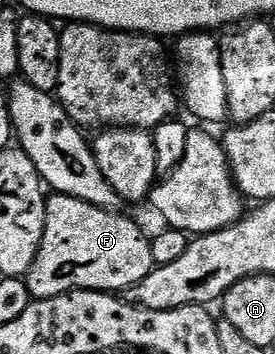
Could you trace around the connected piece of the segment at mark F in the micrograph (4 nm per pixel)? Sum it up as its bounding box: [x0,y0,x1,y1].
[24,193,156,301]

